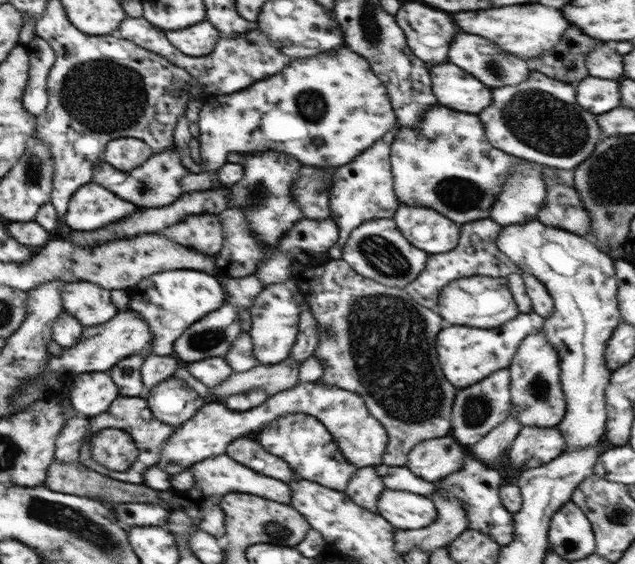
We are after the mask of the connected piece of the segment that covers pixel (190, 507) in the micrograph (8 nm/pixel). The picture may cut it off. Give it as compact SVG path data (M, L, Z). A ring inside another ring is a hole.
M226 453L201 460L201 462L196 463L191 468L194 470L195 487L185 491L170 490L174 494L174 502L177 505L175 509L185 511L198 529L215 536L217 539L225 535L225 514L219 506L215 508L215 504L219 504L222 496L229 492L249 493L287 505L291 503L292 491L287 483L257 474L251 468L247 468L247 466L233 460Z

